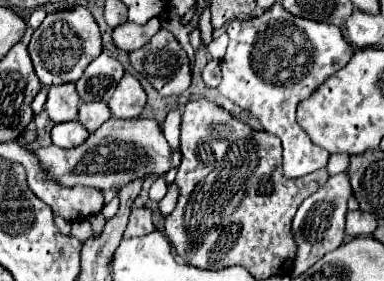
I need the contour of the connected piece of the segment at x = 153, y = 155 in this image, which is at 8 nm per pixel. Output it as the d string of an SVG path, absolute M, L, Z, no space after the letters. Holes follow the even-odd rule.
M108 119L98 131L90 133L90 137L72 149L62 149L56 145L42 147L34 151L34 157L42 165L42 171L64 187L88 185L96 189L122 189L126 183L146 177L150 173L166 175L174 167L174 151L166 143L160 127L152 119ZM102 185L118 185L118 187L102 187Z

